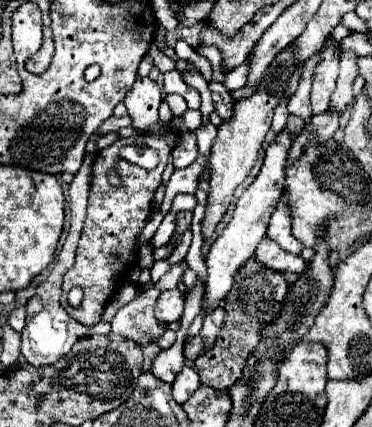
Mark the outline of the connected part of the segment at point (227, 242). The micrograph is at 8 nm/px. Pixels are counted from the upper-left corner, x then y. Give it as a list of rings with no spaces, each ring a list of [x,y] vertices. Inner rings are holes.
[[[281,130],[275,140],[269,144],[269,148],[265,150],[265,162],[257,174],[257,178],[253,180],[253,184],[247,186],[247,190],[241,194],[241,198],[235,204],[235,214],[231,218],[231,222],[225,226],[223,234],[213,242],[205,262],[207,262],[207,294],[203,300],[203,308],[205,312],[213,312],[221,298],[231,290],[233,284],[233,276],[237,274],[237,270],[245,264],[245,260],[249,260],[255,252],[255,246],[265,238],[267,234],[267,226],[269,226],[269,218],[283,194],[285,188],[285,164],[287,164],[287,154],[289,148],[293,144],[293,136],[287,130]]]

